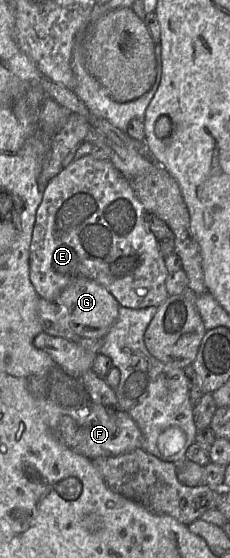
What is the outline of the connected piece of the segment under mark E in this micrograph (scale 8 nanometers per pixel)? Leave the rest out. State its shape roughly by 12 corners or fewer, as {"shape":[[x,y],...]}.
{"shape":[[85,155],[46,185],[30,280],[158,307],[169,272],[130,180]]}

